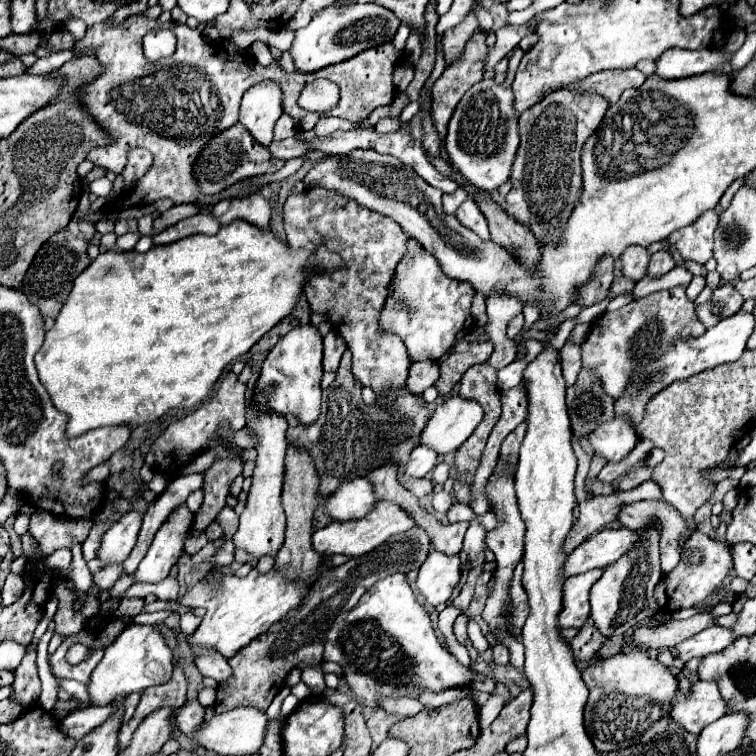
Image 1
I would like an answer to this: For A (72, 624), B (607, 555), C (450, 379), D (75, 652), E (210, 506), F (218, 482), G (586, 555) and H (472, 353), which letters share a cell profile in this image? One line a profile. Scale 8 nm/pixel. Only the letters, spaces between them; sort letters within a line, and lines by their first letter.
A
B G
C H
D
E F

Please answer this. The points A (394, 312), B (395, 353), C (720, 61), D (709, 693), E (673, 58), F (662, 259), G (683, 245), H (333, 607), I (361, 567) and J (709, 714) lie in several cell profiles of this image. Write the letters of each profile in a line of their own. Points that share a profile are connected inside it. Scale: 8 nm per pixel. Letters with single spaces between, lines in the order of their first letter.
A
B
C E
D J
F
G
H I

